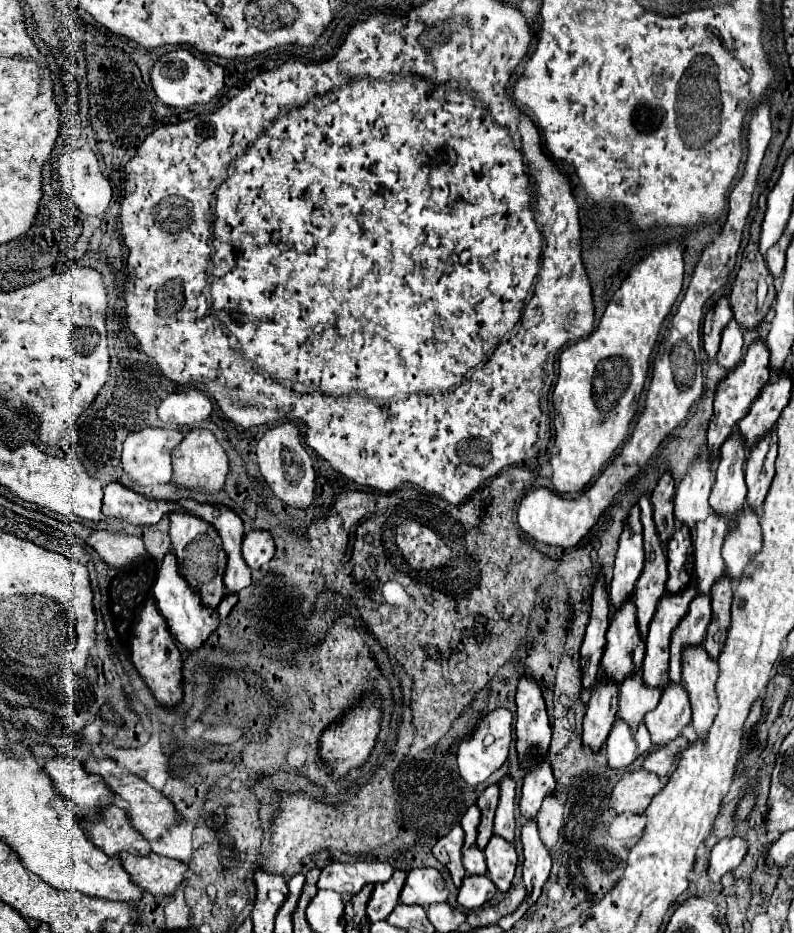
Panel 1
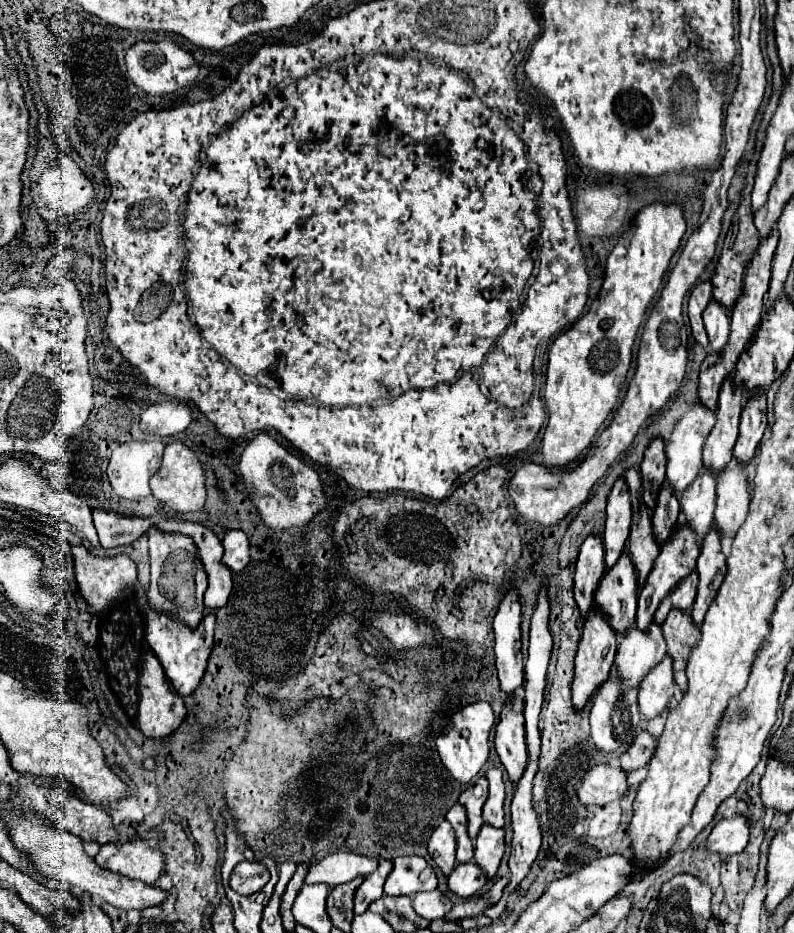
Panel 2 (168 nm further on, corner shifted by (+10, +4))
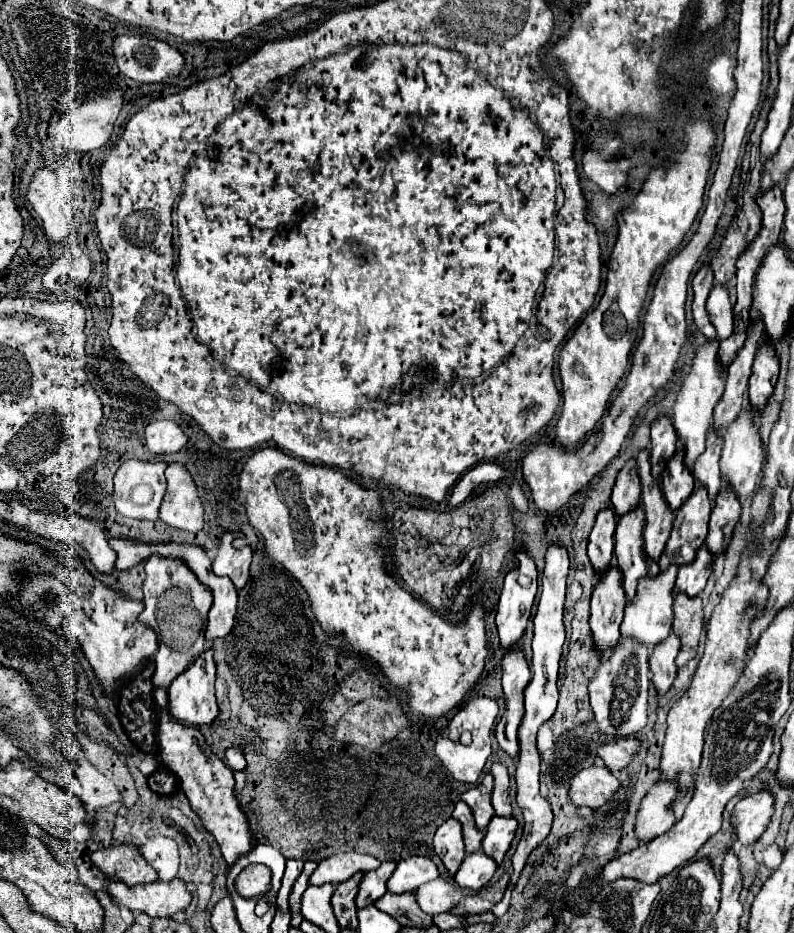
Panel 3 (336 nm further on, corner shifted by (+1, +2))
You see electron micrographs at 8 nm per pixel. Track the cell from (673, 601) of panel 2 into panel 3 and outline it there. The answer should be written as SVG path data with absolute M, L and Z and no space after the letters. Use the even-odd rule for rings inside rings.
M706 546L702 548L702 552L698 552L698 560L694 560L694 564L690 564L690 568L678 568L678 578L674 584L674 594L686 592L686 596L698 596L706 582L708 576L712 572L712 556L710 552L706 552Z

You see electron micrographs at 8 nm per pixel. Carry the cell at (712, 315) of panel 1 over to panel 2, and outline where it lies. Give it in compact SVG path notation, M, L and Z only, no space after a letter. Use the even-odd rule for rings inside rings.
M699 282L699 284L693 286L693 290L691 290L689 308L687 308L691 332L693 332L695 340L697 340L703 348L709 348L709 340L707 340L707 332L705 332L701 314L703 314L705 306L709 304L711 298L713 298L713 294L711 294L711 282Z

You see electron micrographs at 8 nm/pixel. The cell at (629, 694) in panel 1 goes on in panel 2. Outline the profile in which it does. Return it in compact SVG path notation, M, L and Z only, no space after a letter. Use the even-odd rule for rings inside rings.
M653 620L653 626L649 626L649 630L637 630L635 624L633 624L625 634L619 634L615 668L617 668L617 672L619 672L621 680L623 680L623 686L627 690L629 688L639 688L639 682L643 680L643 676L653 666L657 666L663 658L665 658L665 638L661 634L659 624L655 624L655 620Z

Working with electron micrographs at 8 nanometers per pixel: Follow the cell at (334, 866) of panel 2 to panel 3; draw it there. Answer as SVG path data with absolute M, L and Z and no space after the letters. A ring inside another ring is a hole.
M346 852L346 854L336 854L330 858L324 858L318 862L318 868L310 876L310 884L332 884L338 886L342 880L352 878L356 872L370 872L378 868L382 862L374 856L368 854L358 854L358 852Z

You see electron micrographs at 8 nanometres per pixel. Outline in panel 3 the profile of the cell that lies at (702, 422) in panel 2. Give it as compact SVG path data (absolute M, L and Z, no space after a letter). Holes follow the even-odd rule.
M718 340L716 342L706 342L694 358L692 370L686 374L682 390L678 392L676 404L674 404L674 428L678 432L678 440L682 442L682 452L684 452L684 464L686 468L692 470L694 460L706 450L706 436L712 424L712 412L716 408L716 404L722 398L724 392L724 382L726 382L726 374L718 368L716 362L716 352L718 352Z

